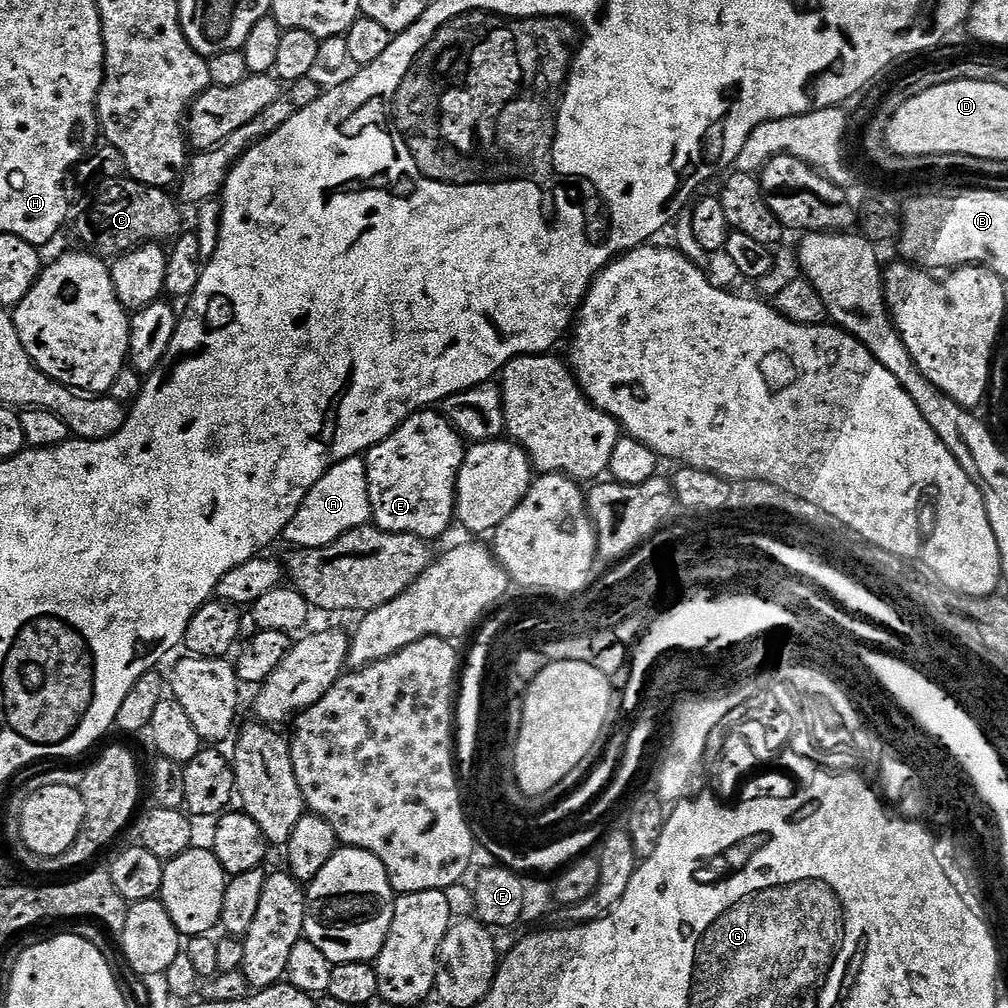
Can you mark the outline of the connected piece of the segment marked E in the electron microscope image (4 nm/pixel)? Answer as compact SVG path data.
M425 410L423 412L415 412L408 417L403 424L400 425L396 431L385 438L380 444L374 445L368 449L366 453L366 463L368 465L369 481L374 482L374 499L372 501L372 514L374 517L374 524L377 528L383 528L385 532L405 532L406 534L414 534L420 536L422 539L429 542L435 541L435 536L440 536L447 530L451 524L454 524L454 517L456 513L456 479L460 474L460 467L464 462L464 455L466 453L466 444L462 436L453 427L451 420L444 414L436 410Z

